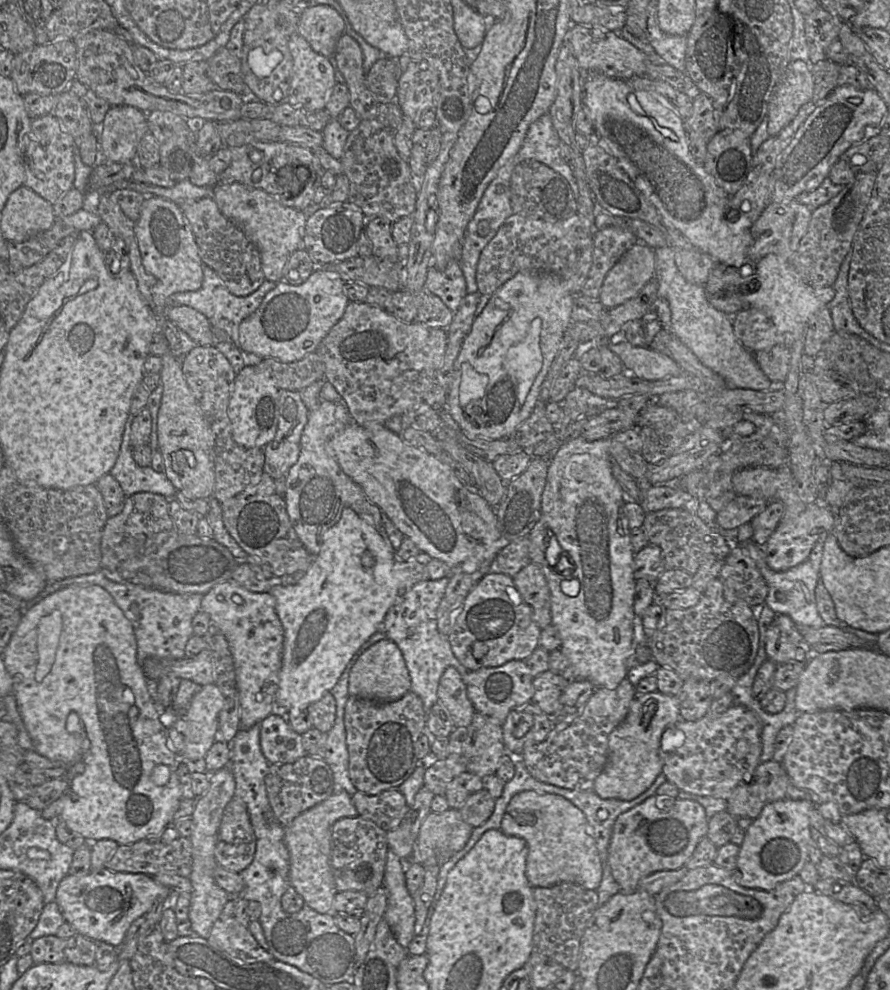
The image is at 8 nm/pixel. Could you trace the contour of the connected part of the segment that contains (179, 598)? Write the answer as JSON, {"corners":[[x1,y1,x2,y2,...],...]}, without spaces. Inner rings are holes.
{"corners":[[100,571,94,574,70,577,48,583,44,590,34,599,23,603,23,612,31,609,49,594,71,585,98,585,105,589,131,622,137,643,137,662,142,666,149,657,163,659,182,659,185,657,185,646,193,635,192,620,201,610,202,594,176,594,163,592,155,588,146,588,131,581,116,583,107,579]]}

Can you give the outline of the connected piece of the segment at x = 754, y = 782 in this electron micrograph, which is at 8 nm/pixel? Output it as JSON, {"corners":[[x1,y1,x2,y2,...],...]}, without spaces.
{"corners":[[778,757,760,763,750,781,734,790,726,811,735,818,754,820,767,804,788,798,789,782,789,776]]}

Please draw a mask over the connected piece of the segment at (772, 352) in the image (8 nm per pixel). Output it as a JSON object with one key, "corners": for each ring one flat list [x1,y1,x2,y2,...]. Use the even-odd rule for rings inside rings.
{"corners":[[786,345,752,352,764,374,773,384,783,384,790,371,791,351]]}

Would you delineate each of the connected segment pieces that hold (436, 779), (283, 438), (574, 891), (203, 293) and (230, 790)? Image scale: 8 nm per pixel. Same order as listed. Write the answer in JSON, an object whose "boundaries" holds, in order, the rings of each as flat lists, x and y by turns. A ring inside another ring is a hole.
{"boundaries":[[[449,754,444,759,438,759,426,769,423,786,434,795,444,795,448,784,466,770,466,759,463,755]],[[279,388,279,419,274,438,264,447,264,472,273,479,286,476,297,462,300,454,300,440,307,423,309,410,304,405,299,391],[289,403,296,407,296,417,288,421,283,410]],[[564,882,551,887,533,887,536,918,533,931,533,951,537,951,561,964,565,969,578,969,580,943,587,923,599,907,596,890,576,883]],[[202,263,203,283,197,291,179,292,170,296,174,305,186,305,192,307,209,320,212,329,219,329,226,333,228,339,237,346,237,331,241,322,258,309,264,296,272,290,276,283,266,280,262,285,248,296,235,296,226,287,223,280,209,266]],[[228,767,209,773,209,787,201,796,195,798,191,815,192,833,189,840,192,845,192,871,189,876,192,885,189,920,195,935,207,938,210,929,231,896,219,887,214,880,214,870,218,863,215,859,215,845,223,811,234,796,235,779]]]}

